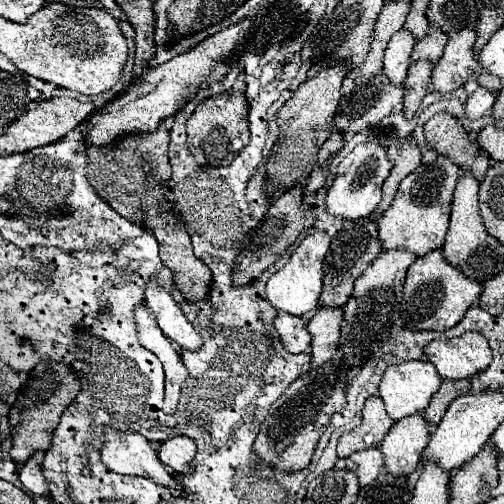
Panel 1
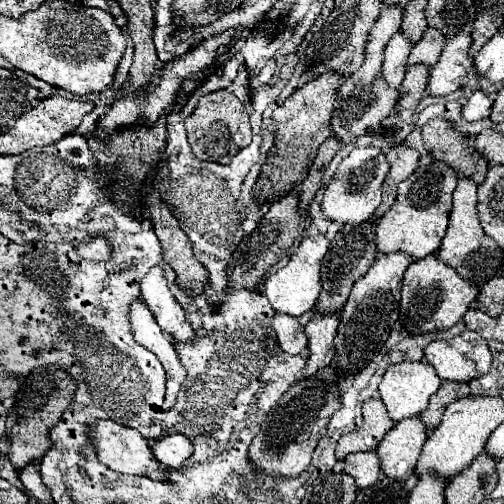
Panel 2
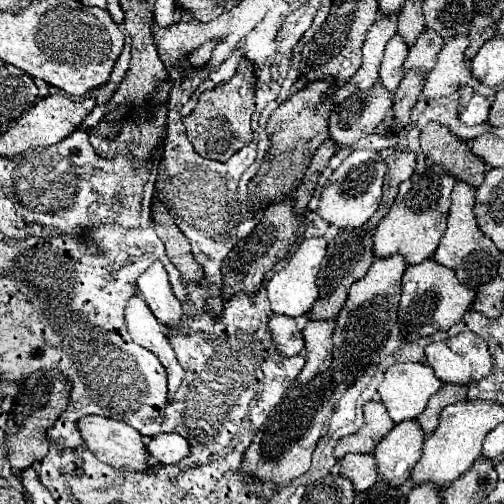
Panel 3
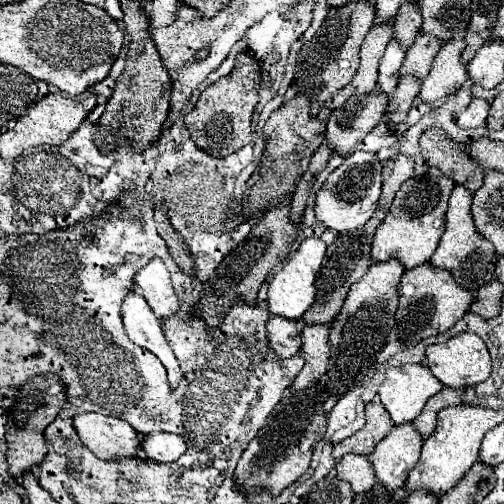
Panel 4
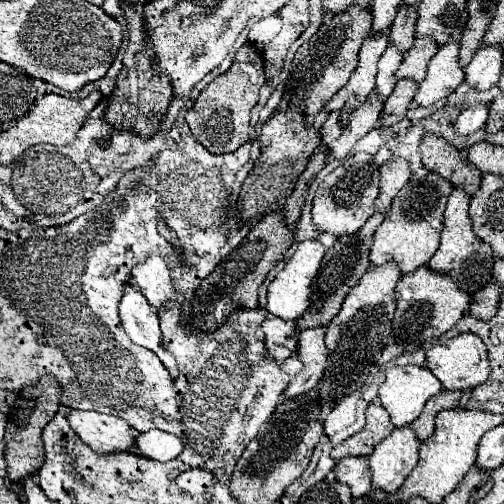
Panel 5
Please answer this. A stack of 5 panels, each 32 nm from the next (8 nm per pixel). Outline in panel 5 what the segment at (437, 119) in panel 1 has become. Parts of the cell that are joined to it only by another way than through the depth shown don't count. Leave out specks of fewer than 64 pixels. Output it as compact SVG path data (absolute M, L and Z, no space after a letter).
M426 136L420 144L420 158L428 172L436 172L436 176L454 184L454 188L462 188L470 198L480 188L480 170L476 172L446 140L440 136Z

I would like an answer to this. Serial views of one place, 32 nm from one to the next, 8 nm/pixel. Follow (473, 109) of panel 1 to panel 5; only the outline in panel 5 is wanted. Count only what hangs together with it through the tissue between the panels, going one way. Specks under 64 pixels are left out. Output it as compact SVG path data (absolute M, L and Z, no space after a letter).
M478 104L478 106L472 106L472 108L466 108L458 120L454 122L454 130L460 138L466 138L470 134L474 134L476 130L480 130L484 124L486 124L486 116L488 116L488 108Z

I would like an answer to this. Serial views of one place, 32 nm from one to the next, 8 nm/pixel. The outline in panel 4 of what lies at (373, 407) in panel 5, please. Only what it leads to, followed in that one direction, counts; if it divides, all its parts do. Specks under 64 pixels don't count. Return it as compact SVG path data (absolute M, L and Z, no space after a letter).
M368 404L366 406L366 426L358 430L354 436L338 442L332 450L332 458L340 460L346 454L364 454L370 456L374 446L390 434L394 428L386 408L382 404Z

